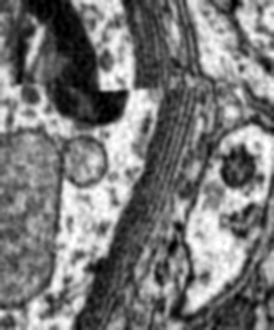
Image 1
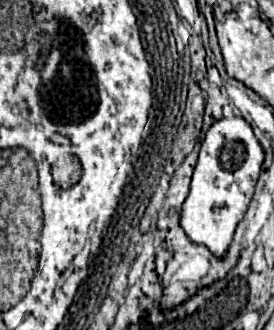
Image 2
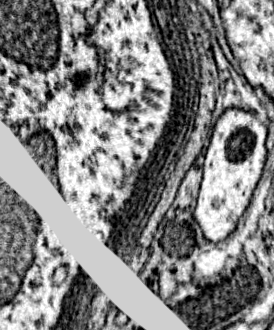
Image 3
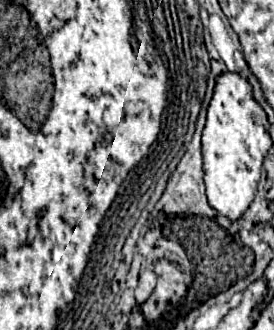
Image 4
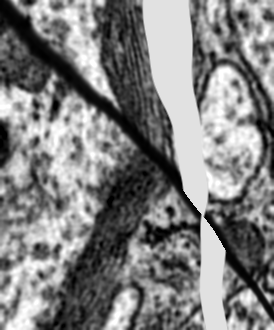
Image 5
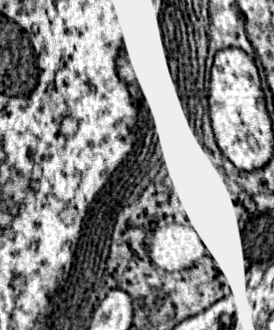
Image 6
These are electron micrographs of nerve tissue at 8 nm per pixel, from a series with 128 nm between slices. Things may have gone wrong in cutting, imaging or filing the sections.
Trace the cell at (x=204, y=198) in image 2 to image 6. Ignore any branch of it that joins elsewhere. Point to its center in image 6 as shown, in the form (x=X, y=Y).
(x=241, y=123)

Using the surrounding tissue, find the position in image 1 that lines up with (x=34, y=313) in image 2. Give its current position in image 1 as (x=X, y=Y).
(x=43, y=320)

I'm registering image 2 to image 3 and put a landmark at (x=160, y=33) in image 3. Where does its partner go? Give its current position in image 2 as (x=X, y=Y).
(x=147, y=48)

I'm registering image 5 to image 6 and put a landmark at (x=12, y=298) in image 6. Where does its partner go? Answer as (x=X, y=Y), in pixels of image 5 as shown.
(x=19, y=290)

